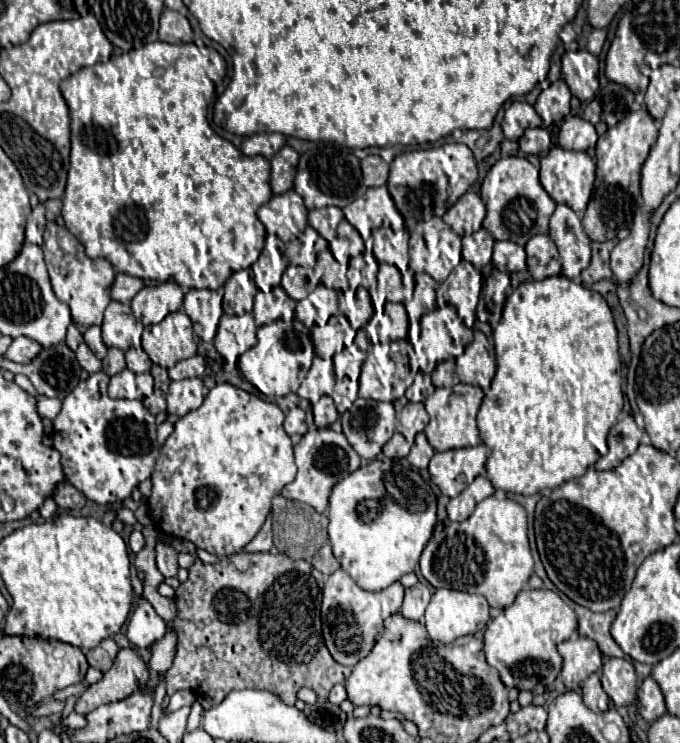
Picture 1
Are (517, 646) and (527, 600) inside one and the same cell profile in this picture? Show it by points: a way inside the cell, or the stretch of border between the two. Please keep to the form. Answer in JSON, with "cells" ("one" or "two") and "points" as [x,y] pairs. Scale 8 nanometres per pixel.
{"cells":"one","points":[[519,646]]}

